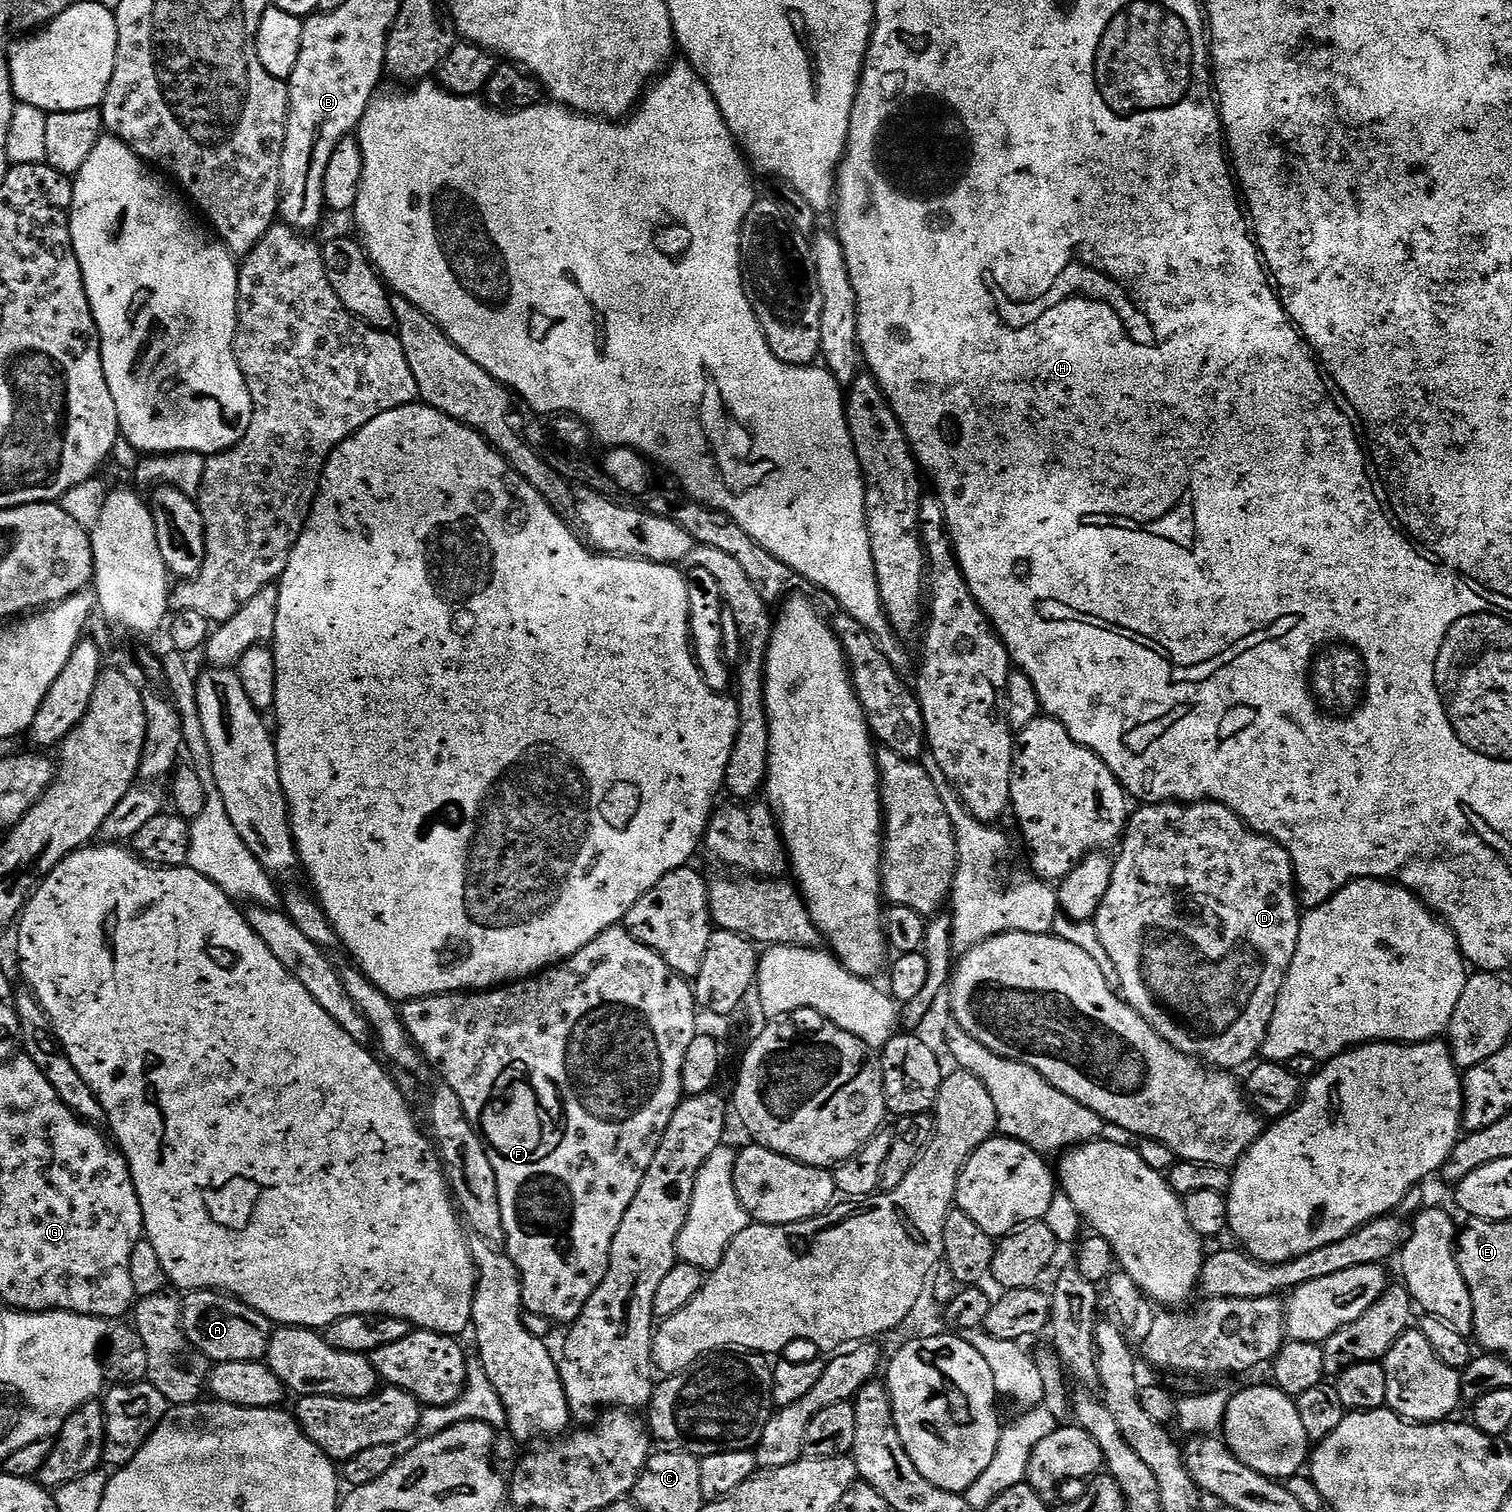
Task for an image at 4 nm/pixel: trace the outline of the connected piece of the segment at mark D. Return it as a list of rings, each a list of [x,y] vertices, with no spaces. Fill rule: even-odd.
[[[1198,800],[1195,804],[1144,804],[1137,808],[1140,809],[1137,812],[1135,809],[1128,817],[1128,826],[1119,845],[1120,857],[1117,855],[1112,865],[1110,890],[1106,890],[1106,898],[1102,898],[1102,906],[1098,906],[1094,921],[1103,949],[1110,954],[1118,972],[1121,983],[1119,991],[1125,1002],[1138,1014],[1142,1014],[1142,1018],[1150,1022],[1153,1030],[1182,1054],[1216,1070],[1233,1070],[1232,1068],[1240,1068],[1243,1064],[1251,1065],[1261,1055],[1270,1018],[1274,1018],[1274,1006],[1278,1002],[1282,982],[1290,970],[1290,962],[1294,962],[1294,950],[1298,946],[1302,905],[1296,891],[1296,875],[1292,869],[1290,854],[1278,841],[1258,834],[1238,814],[1234,814],[1234,810],[1230,810],[1225,804],[1217,804],[1214,800]],[[1172,888],[1177,888],[1180,892],[1188,888],[1189,900],[1184,908],[1185,913],[1176,909],[1180,900],[1172,896]]]

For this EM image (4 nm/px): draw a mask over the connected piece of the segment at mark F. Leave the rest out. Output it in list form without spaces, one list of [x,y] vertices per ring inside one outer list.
[[[607,928],[594,942],[582,946],[578,954],[574,954],[569,960],[562,960],[559,964],[553,964],[552,967],[544,969],[543,972],[537,972],[535,976],[527,976],[524,980],[509,982],[499,988],[491,990],[465,990],[463,992],[448,992],[444,996],[424,996],[420,1000],[405,1000],[400,1008],[400,1018],[404,1021],[404,1029],[412,1039],[413,1044],[420,1049],[424,1059],[428,1061],[433,1069],[440,1071],[439,1079],[448,1084],[458,1094],[462,1106],[466,1110],[466,1118],[474,1126],[474,1130],[480,1135],[480,1141],[486,1146],[486,1158],[490,1158],[490,1166],[494,1166],[494,1178],[498,1178],[498,1202],[502,1206],[502,1226],[504,1227],[504,1240],[506,1241],[506,1251],[508,1257],[516,1264],[516,1269],[520,1272],[520,1285],[524,1295],[524,1307],[527,1311],[541,1315],[552,1322],[553,1325],[563,1326],[571,1325],[573,1320],[577,1320],[594,1290],[606,1278],[606,1270],[610,1266],[610,1250],[614,1242],[614,1234],[618,1234],[618,1226],[622,1226],[622,1218],[626,1218],[626,1210],[630,1210],[630,1202],[634,1202],[634,1194],[638,1194],[638,1186],[642,1186],[642,1178],[646,1178],[646,1170],[650,1170],[650,1162],[654,1162],[654,1154],[662,1142],[662,1134],[666,1134],[666,1126],[670,1126],[670,1118],[674,1118],[674,1110],[678,1107],[684,1096],[684,1087],[682,1086],[682,1062],[686,1062],[686,1050],[690,1050],[690,1042],[698,1034],[696,1028],[696,1012],[698,1005],[696,1003],[696,993],[693,985],[685,977],[679,976],[650,946],[642,946],[623,928]]]

